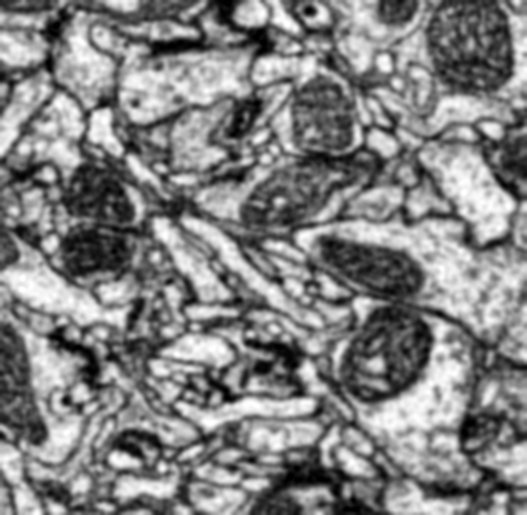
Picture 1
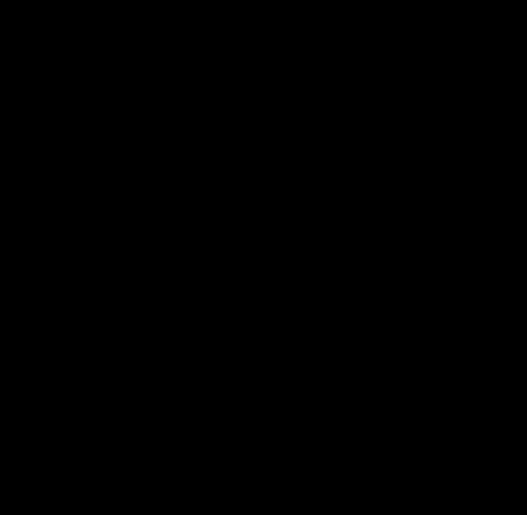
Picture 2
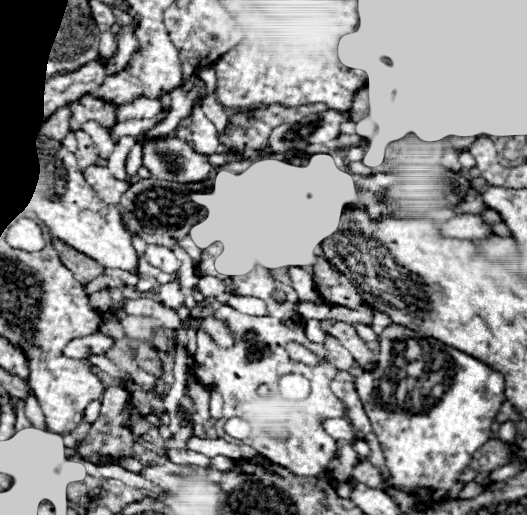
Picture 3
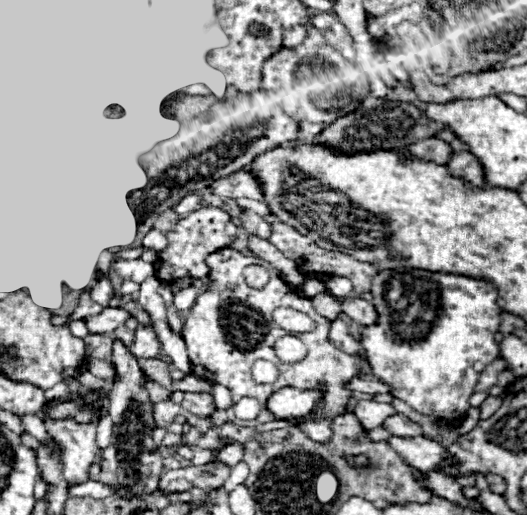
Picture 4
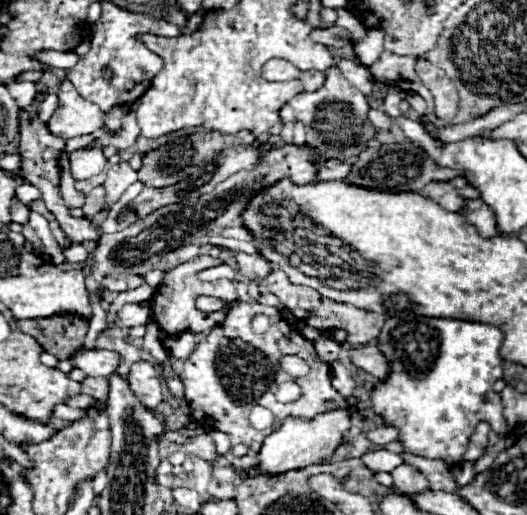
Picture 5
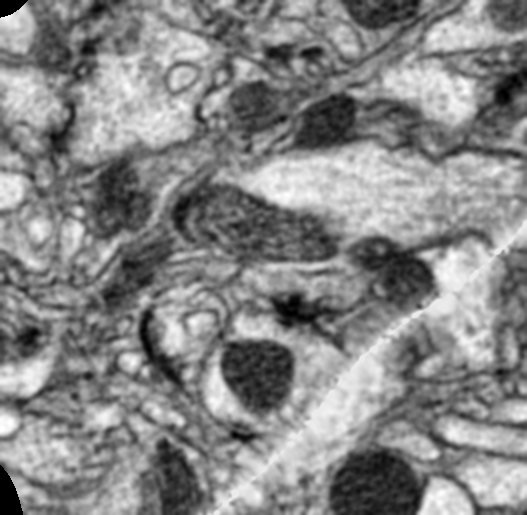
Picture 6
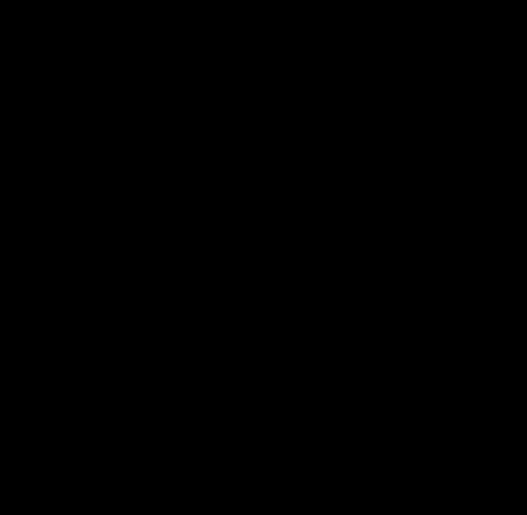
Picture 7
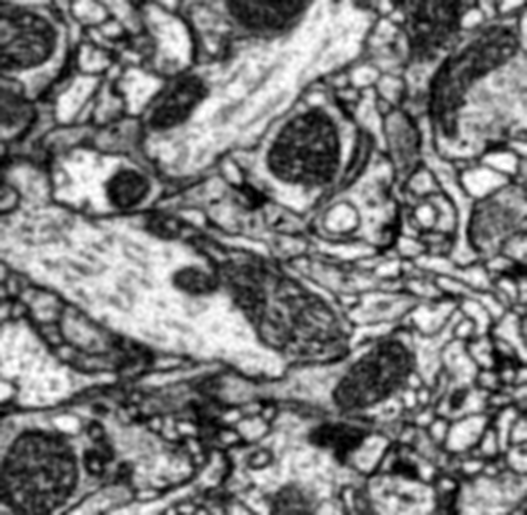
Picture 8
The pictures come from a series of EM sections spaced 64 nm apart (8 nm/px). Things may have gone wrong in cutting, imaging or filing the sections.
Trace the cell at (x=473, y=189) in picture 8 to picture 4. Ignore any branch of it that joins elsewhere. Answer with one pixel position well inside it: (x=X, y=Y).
(x=105, y=324)

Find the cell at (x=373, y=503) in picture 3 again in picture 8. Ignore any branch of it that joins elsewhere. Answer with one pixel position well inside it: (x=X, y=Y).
(x=85, y=10)

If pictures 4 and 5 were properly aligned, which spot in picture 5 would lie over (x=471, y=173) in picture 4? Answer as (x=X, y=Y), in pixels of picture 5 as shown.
(x=475, y=221)

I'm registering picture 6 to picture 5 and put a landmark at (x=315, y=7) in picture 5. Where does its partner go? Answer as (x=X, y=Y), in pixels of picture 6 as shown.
(x=194, y=3)

